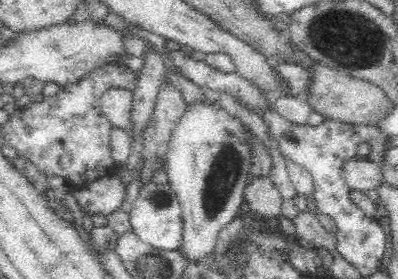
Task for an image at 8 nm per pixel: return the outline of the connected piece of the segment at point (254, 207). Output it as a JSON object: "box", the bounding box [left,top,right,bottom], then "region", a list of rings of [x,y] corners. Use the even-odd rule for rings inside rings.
{"box":[245,177,282,221],"region":[[[267,177],[253,178],[246,187],[245,199],[245,208],[263,221],[282,215],[282,195]]]}

